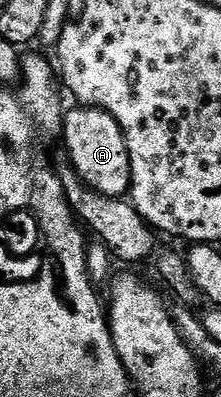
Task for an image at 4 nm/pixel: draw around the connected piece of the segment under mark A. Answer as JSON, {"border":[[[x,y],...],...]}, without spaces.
{"border":[[[68,109],[63,119],[61,142],[67,145],[65,154],[89,188],[107,197],[122,199],[131,188],[131,161],[123,129],[104,110],[78,109]]]}

